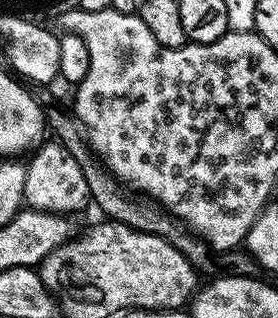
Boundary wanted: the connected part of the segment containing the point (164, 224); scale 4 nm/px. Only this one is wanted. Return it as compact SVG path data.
M61 106L48 107L48 129L51 131L52 137L60 142L63 148L67 148L67 152L71 152L71 156L75 156L79 168L83 168L83 176L87 179L87 188L89 189L92 205L94 207L97 205L105 213L102 215L106 219L122 222L124 226L129 226L133 230L167 240L167 244L171 244L179 252L183 252L183 256L193 265L193 269L197 271L198 275L220 275L222 278L252 278L258 273L259 263L252 254L238 248L224 251L219 257L218 251L213 249L213 245L202 238L197 231L188 229L185 223L175 217L163 203L155 201L149 194L130 188L126 183L115 178L112 171L94 153L92 146L89 144L89 138L85 134L83 124L77 119L77 115L70 112L66 107L65 110Z

